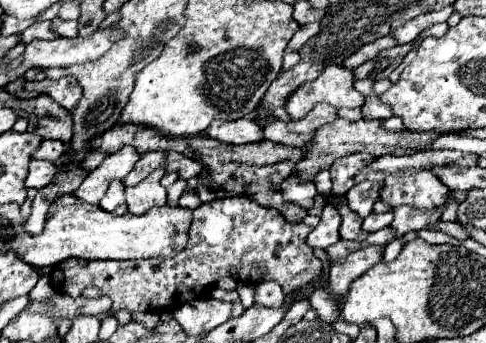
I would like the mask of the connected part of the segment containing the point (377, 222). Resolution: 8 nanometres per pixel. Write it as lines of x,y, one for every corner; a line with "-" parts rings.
386,211
386,213
382,213
382,215
370,213
370,215
364,219
364,229
366,229
368,233
374,233
374,231
378,231
378,229
388,227
392,221
394,221
394,211

